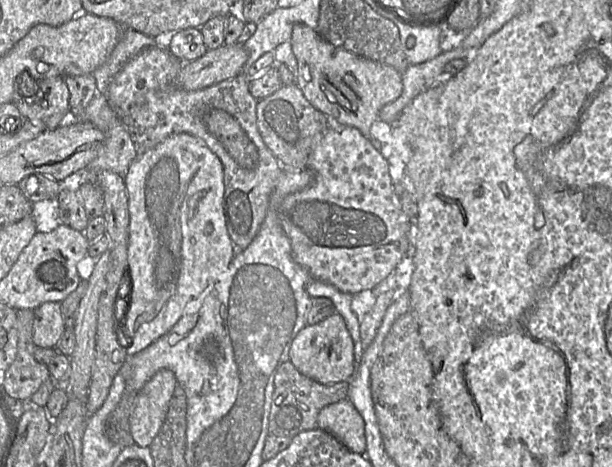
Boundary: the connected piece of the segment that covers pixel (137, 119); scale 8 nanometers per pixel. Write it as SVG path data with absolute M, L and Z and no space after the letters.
M159 45L145 48L129 60L114 77L107 89L106 98L134 141L137 155L153 149L174 134L187 133L202 139L219 157L224 169L223 211L227 231L233 243L244 249L252 242L267 215L270 197L279 182L283 166L268 149L259 133L258 100L249 91L250 79L241 73L213 86L187 91L178 81L184 63L187 62L182 62L168 49Z

